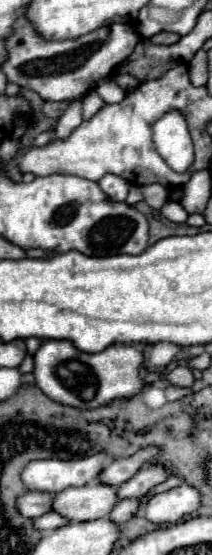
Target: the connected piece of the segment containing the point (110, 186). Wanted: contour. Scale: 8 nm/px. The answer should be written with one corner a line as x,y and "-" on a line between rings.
106,175
98,181
98,185
114,201
124,201
128,195
128,189
130,189
130,183
118,175

